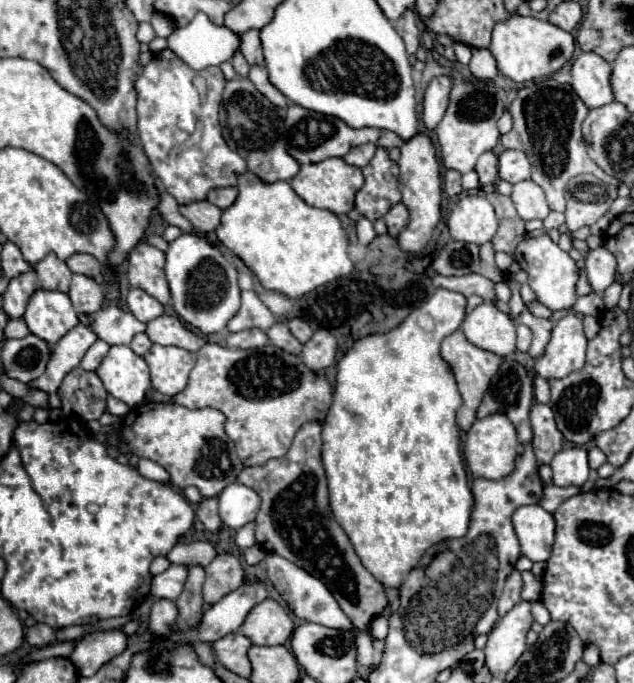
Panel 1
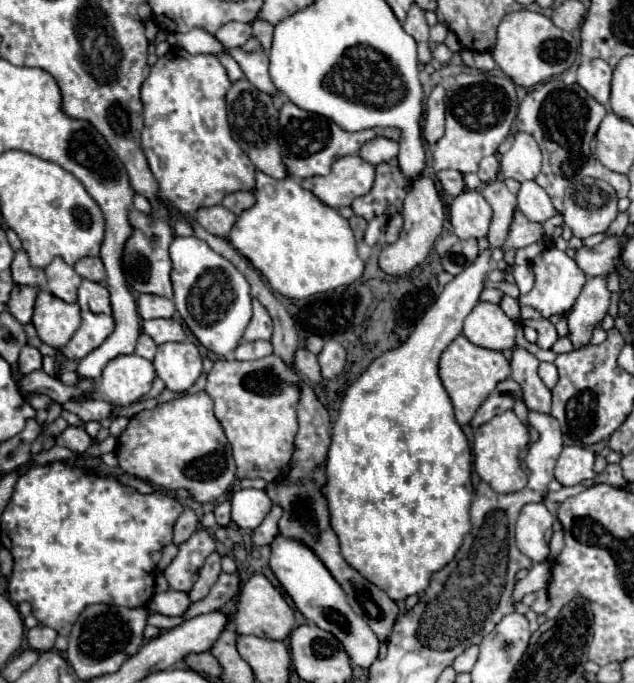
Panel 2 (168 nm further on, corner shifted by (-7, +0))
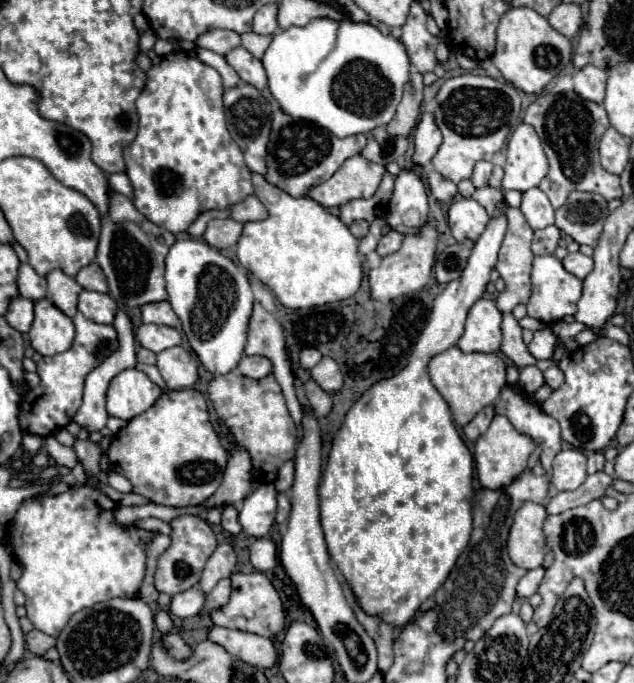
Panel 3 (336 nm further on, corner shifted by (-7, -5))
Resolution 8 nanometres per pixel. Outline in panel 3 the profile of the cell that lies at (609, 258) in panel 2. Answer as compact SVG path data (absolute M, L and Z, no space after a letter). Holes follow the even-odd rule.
M568 253L564 259L562 259L562 265L564 265L564 269L568 271L568 273L572 273L574 277L578 277L578 279L584 279L590 271L592 271L592 267L594 267L594 261L592 261L592 257L586 257L586 255L582 255L582 253Z

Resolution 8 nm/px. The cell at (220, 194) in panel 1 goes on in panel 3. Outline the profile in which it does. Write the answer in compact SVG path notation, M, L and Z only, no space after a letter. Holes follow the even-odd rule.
M250 195L246 197L242 203L234 205L232 209L232 219L240 221L240 223L248 223L248 221L264 221L268 217L268 211L264 209L264 205L258 201L258 197Z

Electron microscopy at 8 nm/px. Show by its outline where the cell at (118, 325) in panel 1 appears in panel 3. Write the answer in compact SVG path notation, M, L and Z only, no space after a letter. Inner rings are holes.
M78 313L72 321L76 327L72 347L54 357L42 357L38 361L40 385L36 389L28 389L22 395L18 421L20 421L22 431L26 431L26 433L32 433L38 437L48 437L48 435L54 435L60 429L64 429L72 421L72 417L76 415L76 411L82 403L86 375L92 369L96 369L96 365L100 365L118 347L118 333L112 325L98 325L94 321L88 321L82 313Z

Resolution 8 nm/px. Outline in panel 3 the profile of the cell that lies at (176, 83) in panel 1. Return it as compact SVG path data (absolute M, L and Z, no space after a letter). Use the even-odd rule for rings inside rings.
M172 51L170 55L166 55L162 59L162 63L158 65L152 65L148 71L146 71L146 87L144 91L140 93L140 97L136 99L136 109L138 109L138 135L136 139L124 147L124 161L126 161L126 175L132 183L132 189L134 189L134 205L136 209L148 217L148 221L168 229L170 233L178 235L178 233L184 233L194 221L196 217L202 213L202 211L210 211L210 209L230 209L232 205L244 201L246 197L250 197L254 193L254 187L252 187L252 173L250 169L246 167L244 163L244 155L240 153L240 147L232 141L228 129L226 129L226 119L224 119L224 105L222 105L222 93L224 93L224 87L222 87L222 79L220 79L220 73L208 65L204 65L202 61L198 61L198 57L194 53L186 53L186 51Z

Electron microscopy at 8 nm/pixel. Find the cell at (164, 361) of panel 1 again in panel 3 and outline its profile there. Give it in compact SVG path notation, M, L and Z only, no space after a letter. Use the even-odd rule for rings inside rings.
M172 347L158 353L156 363L166 389L188 389L198 379L198 361L192 351L186 351L184 347Z

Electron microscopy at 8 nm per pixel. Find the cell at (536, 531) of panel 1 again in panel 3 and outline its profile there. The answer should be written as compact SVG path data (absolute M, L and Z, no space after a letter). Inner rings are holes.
M526 501L514 517L512 529L508 533L508 555L516 567L536 569L542 565L546 555L544 525L546 509L538 503Z

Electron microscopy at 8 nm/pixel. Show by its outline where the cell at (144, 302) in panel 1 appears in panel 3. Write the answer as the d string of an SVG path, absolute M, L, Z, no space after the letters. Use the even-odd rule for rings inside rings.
M168 301L144 305L142 307L142 321L144 323L156 323L156 325L168 325L168 327L180 327L180 319L172 311Z

